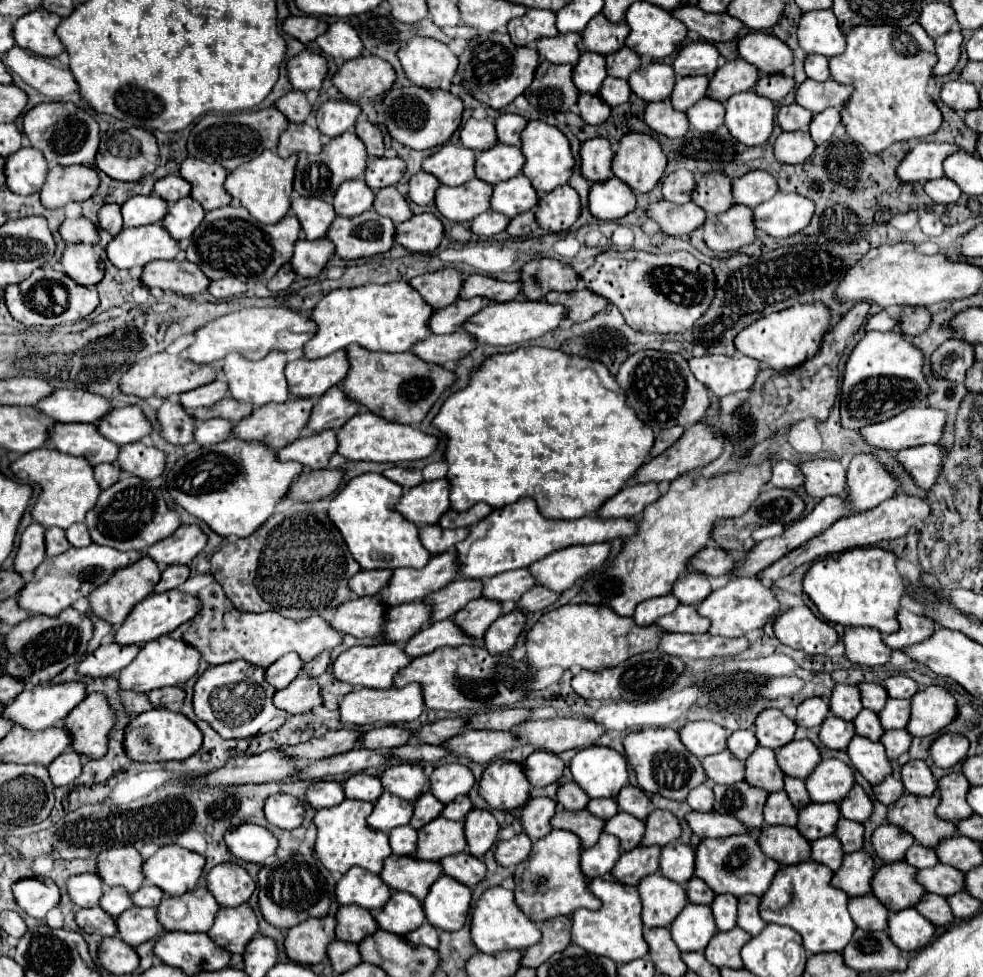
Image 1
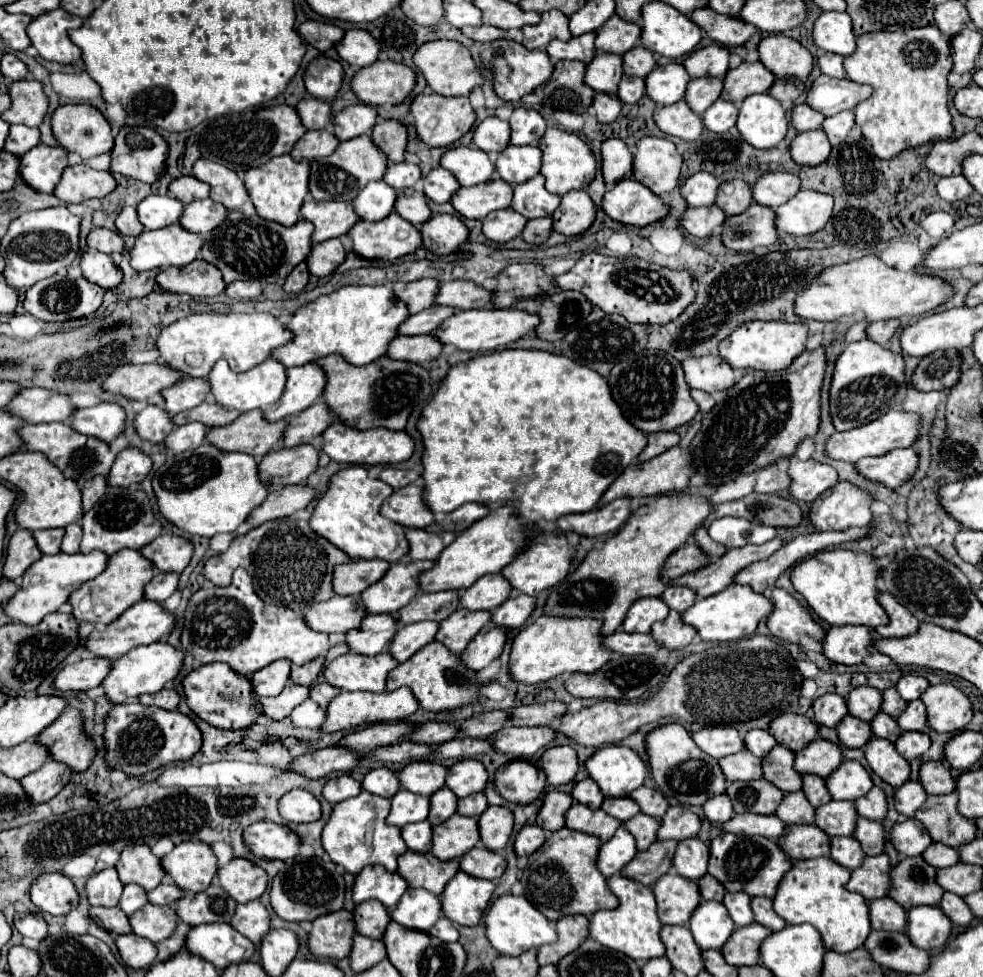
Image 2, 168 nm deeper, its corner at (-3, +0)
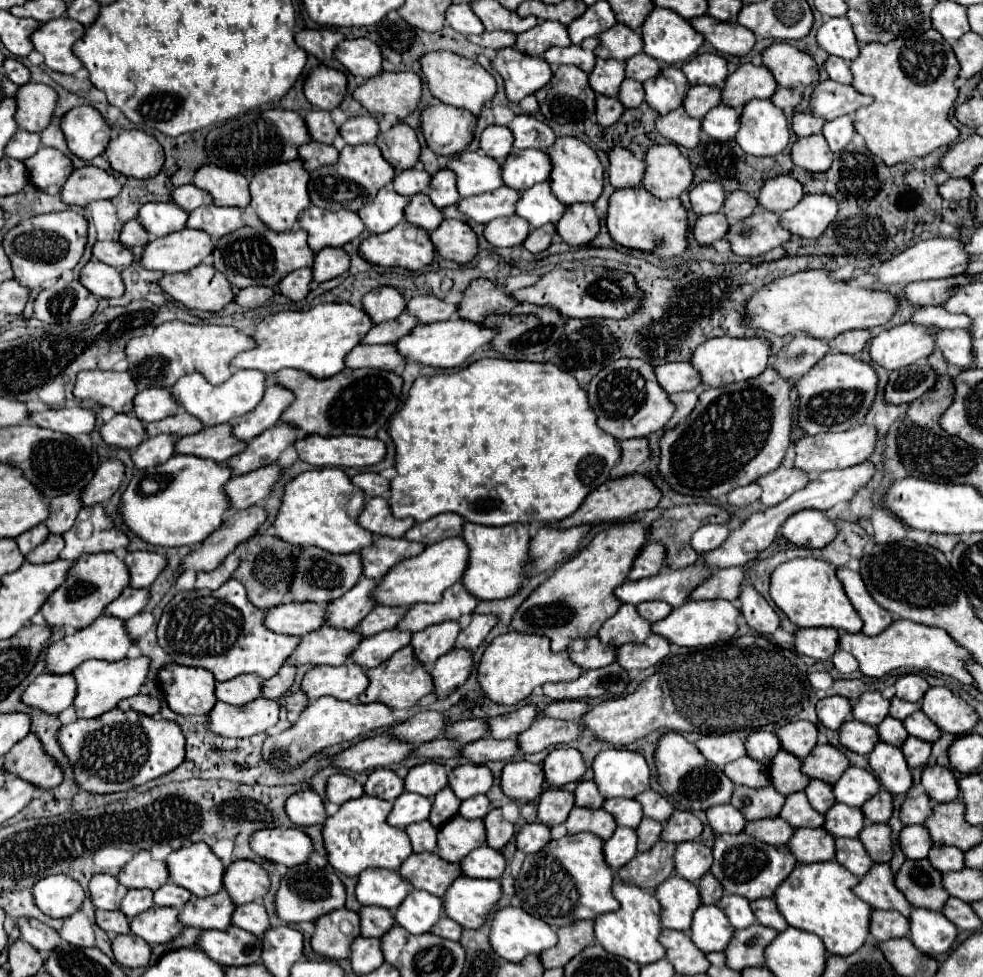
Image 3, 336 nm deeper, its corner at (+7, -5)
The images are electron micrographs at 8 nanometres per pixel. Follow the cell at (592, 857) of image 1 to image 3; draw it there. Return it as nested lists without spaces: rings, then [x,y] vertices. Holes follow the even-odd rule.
[[[617,827],[613,837],[603,843],[603,855],[605,863],[611,869],[623,867],[627,861],[631,861],[637,853],[637,833],[629,827]]]

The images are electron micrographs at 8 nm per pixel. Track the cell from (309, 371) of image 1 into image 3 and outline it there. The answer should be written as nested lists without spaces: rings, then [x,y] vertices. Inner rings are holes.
[[[267,385],[263,401],[245,417],[233,421],[235,437],[251,441],[265,429],[273,427],[279,421],[279,413],[283,413],[283,409],[287,409],[291,401],[295,401],[295,397],[291,397],[287,389],[279,389],[279,385]]]

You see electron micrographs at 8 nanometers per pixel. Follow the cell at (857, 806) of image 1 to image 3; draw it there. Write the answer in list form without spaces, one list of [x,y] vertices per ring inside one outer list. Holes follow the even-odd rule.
[[[887,789],[879,791],[875,797],[871,797],[863,807],[863,815],[867,817],[869,823],[887,823],[891,813],[893,813],[893,803],[891,803],[891,793]]]

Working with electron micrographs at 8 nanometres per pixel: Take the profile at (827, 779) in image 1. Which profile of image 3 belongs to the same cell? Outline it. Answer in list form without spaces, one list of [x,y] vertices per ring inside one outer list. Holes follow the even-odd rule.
[[[849,767],[841,775],[841,779],[833,785],[835,799],[851,807],[861,807],[867,799],[877,795],[879,789],[881,789],[881,783],[875,779],[875,775],[859,767]]]

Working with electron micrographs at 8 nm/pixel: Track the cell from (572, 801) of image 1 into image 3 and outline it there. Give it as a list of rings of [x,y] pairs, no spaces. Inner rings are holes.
[[[581,781],[575,789],[575,805],[587,809],[599,809],[601,805],[583,805],[583,803],[603,803],[605,799],[599,795],[597,785],[593,781]]]

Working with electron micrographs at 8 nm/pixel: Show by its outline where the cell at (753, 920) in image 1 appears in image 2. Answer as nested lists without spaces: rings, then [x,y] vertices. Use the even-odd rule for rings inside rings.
[[[753,898],[751,908],[755,912],[755,920],[759,924],[767,924],[773,930],[781,930],[787,926],[787,922],[775,914],[773,910],[773,900],[771,898]]]

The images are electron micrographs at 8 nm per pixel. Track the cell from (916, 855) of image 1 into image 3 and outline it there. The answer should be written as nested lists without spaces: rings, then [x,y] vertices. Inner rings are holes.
[[[933,845],[927,859],[931,861],[931,865],[941,873],[949,873],[949,871],[959,871],[965,867],[963,863],[963,851],[959,851],[957,847],[947,847],[947,845]]]

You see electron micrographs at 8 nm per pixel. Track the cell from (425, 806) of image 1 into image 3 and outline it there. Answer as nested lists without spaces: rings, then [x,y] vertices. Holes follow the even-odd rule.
[[[449,787],[441,789],[435,797],[433,797],[433,809],[431,809],[431,815],[429,815],[429,821],[431,825],[435,827],[441,827],[443,823],[447,823],[449,819],[453,819],[459,811],[459,805],[461,801],[457,799],[455,801],[455,793],[451,793]]]

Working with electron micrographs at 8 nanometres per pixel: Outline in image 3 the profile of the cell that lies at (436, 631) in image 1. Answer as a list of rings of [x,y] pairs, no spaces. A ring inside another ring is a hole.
[[[399,629],[377,633],[373,637],[363,639],[351,657],[357,665],[363,665],[367,669],[377,667],[383,661],[387,661],[387,657],[391,657],[391,653],[409,645],[411,635],[413,633],[399,633]]]

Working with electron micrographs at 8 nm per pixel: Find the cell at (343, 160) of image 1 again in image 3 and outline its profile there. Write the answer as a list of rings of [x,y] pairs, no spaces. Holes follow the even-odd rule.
[[[345,145],[339,153],[339,161],[335,165],[325,165],[323,169],[315,169],[309,179],[309,199],[313,205],[329,211],[351,209],[359,211],[365,203],[373,201],[377,191],[391,183],[395,177],[395,169],[381,157],[377,145]]]

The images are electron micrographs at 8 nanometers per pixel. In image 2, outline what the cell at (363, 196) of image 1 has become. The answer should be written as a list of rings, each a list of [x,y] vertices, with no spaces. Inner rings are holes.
[[[379,180],[379,182],[369,182],[361,190],[361,196],[357,196],[353,206],[355,212],[361,216],[361,220],[379,222],[393,212],[395,200],[397,200],[397,190]]]

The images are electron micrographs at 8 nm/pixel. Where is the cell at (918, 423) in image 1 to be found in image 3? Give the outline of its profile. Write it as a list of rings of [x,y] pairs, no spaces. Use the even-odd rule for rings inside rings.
[[[855,425],[843,433],[821,433],[821,435],[805,435],[795,443],[795,467],[809,471],[831,471],[845,469],[857,463],[867,461],[877,445],[877,429],[871,425]]]

